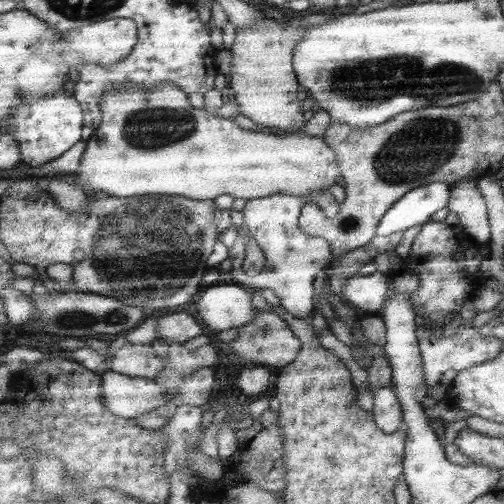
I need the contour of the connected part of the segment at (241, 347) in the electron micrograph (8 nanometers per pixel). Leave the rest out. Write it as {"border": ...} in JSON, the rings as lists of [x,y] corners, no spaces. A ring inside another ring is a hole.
{"border":[[[255,308],[255,318],[251,324],[237,328],[237,338],[233,342],[229,342],[227,346],[233,350],[235,356],[247,360],[251,366],[259,364],[263,368],[283,368],[287,364],[291,364],[295,360],[295,356],[301,350],[301,342],[299,338],[291,332],[291,326],[287,324],[285,316],[275,310],[275,312],[259,312]]]}

